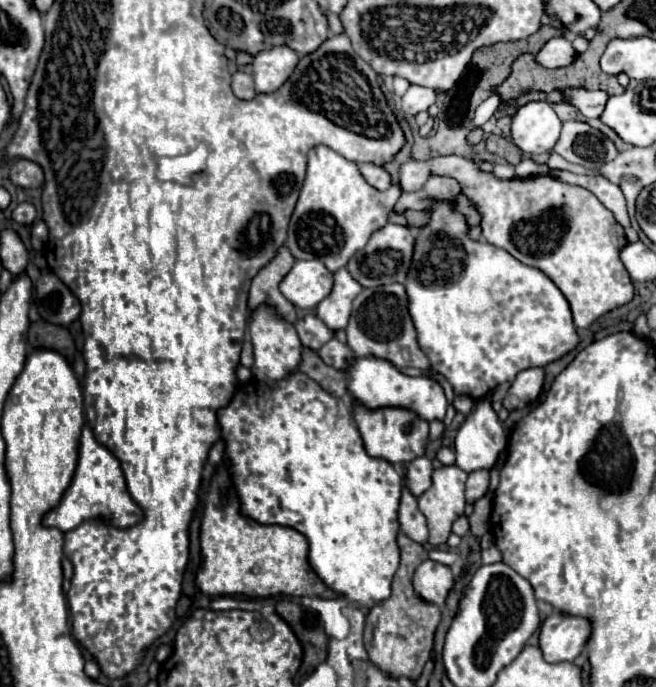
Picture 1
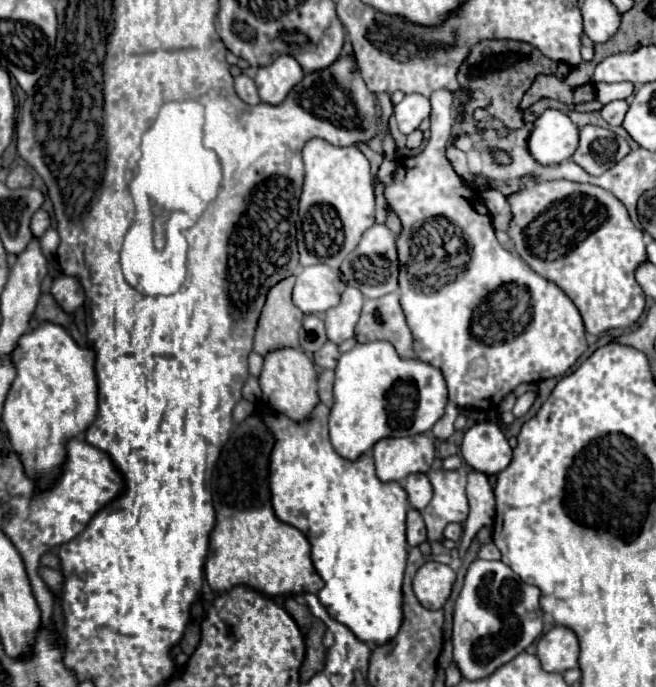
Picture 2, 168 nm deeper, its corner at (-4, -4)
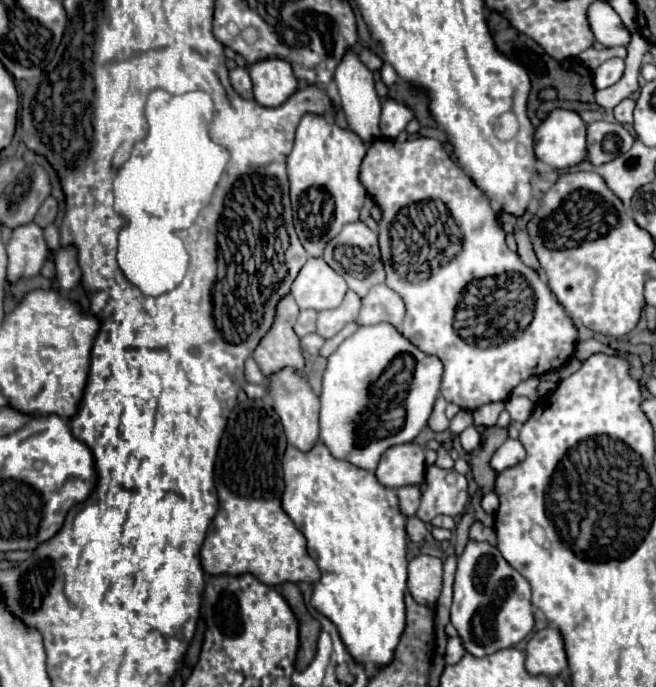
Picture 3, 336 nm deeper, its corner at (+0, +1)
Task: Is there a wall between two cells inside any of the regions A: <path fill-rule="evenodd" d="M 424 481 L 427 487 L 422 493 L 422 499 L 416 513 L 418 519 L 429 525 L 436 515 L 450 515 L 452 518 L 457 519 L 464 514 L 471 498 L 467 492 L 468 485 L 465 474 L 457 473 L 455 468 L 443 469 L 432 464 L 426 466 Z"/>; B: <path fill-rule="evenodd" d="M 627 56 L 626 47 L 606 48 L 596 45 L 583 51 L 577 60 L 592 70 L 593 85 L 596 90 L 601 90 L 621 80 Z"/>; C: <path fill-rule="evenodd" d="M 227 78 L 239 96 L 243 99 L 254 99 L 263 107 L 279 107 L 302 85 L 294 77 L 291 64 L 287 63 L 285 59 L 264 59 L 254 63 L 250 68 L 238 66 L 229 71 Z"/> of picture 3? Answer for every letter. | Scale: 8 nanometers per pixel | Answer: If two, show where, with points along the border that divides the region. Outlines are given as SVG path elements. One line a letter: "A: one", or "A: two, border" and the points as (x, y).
A: one
B: two, border (624, 59), (618, 56), (609, 57), (592, 70)
C: two, border (248, 68), (247, 71), (254, 98)

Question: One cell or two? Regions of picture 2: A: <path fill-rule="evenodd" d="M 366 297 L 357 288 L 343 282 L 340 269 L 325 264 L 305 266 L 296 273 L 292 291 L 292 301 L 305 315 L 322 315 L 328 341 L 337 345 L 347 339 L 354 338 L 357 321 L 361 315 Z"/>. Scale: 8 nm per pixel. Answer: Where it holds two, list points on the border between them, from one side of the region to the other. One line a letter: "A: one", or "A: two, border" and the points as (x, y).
A: two, border (346, 285), (341, 292), (338, 304), (329, 307), (321, 314)

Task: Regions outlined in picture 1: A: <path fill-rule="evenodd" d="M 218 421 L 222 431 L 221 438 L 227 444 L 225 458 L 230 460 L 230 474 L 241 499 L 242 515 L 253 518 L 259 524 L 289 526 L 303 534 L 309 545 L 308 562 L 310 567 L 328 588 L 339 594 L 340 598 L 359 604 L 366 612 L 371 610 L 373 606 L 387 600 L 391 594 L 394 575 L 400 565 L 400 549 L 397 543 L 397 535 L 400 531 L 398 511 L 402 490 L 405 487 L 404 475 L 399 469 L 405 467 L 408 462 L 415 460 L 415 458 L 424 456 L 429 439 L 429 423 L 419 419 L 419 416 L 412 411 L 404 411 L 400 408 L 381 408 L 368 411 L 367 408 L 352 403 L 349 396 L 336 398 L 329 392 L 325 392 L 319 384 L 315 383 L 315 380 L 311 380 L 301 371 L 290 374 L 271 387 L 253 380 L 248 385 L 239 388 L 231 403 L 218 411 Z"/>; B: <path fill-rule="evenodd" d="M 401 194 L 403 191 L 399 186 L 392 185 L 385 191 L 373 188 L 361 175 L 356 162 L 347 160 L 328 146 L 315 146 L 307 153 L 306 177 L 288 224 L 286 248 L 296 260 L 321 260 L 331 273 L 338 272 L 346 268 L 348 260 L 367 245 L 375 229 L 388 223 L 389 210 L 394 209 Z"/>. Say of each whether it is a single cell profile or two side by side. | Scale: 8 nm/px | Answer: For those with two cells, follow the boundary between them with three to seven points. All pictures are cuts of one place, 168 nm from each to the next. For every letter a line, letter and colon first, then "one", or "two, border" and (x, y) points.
A: two, border (354, 404), (352, 406), (352, 417), (365, 450), (371, 456), (384, 459), (399, 468)
B: one

